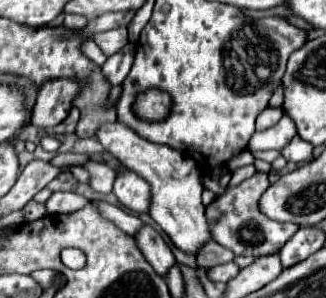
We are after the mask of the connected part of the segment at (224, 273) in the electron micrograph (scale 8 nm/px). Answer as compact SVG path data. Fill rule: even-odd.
M228 262L228 264L222 264L222 266L214 266L206 272L206 276L212 280L212 282L226 282L226 280L232 280L236 274L240 272L240 268L234 264L234 262Z

